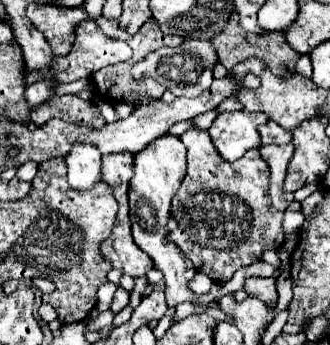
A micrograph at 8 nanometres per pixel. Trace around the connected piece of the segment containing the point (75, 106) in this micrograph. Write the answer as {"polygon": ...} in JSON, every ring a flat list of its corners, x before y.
{"polygon":[[78,95,50,97,42,105,34,107,30,113,30,119,38,127,44,125,52,117,60,117,68,123,84,125,84,127,92,127,92,129,100,129,106,125,106,119,100,115,100,111,94,109,94,105,90,105,88,101,82,101]]}

